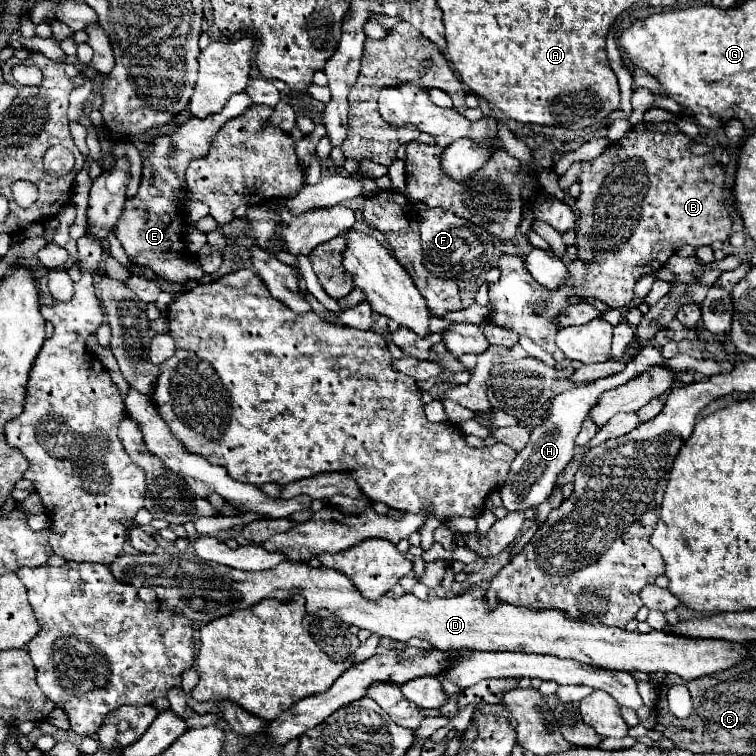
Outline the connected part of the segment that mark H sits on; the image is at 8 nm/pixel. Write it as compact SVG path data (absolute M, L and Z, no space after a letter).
M599 378L599 380L593 380L589 384L575 386L571 390L557 394L551 400L547 416L541 418L541 422L531 430L527 446L517 454L517 458L511 464L509 480L499 490L503 506L509 512L539 506L541 502L545 502L549 498L549 494L553 492L553 486L555 486L555 476L573 460L573 454L575 454L573 440L579 434L583 420L587 418L593 404L599 402L601 394L611 390L611 388L605 386L605 380L607 378Z

